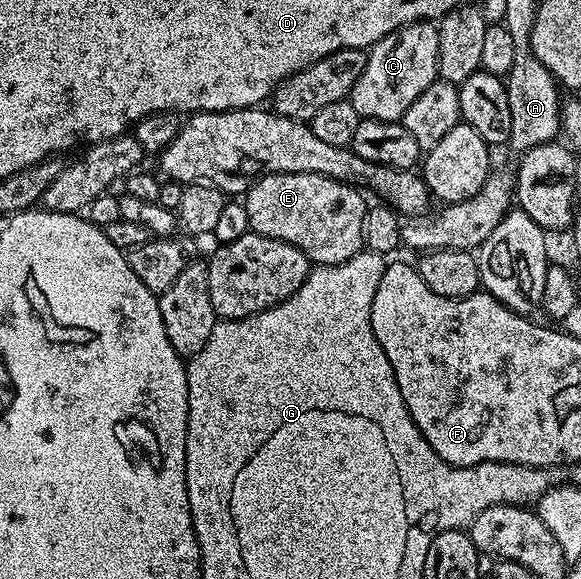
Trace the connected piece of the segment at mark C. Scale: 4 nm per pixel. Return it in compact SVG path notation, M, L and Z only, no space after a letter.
M416 21L405 25L395 33L389 33L383 39L376 41L368 50L363 75L355 83L355 87L349 92L348 100L355 107L355 111L367 121L400 121L401 117L431 87L433 81L438 80L439 74L439 31L432 21Z

